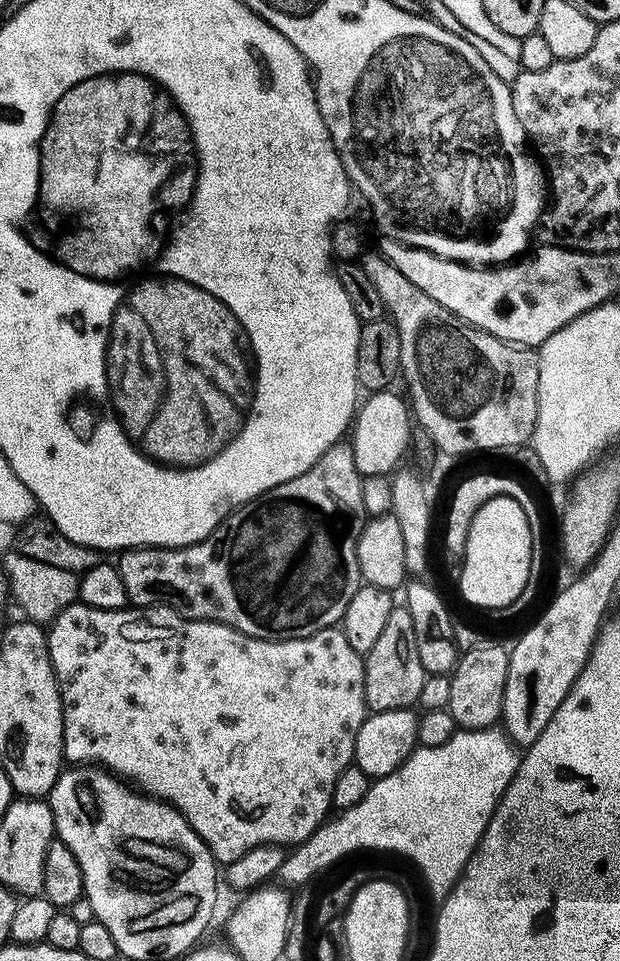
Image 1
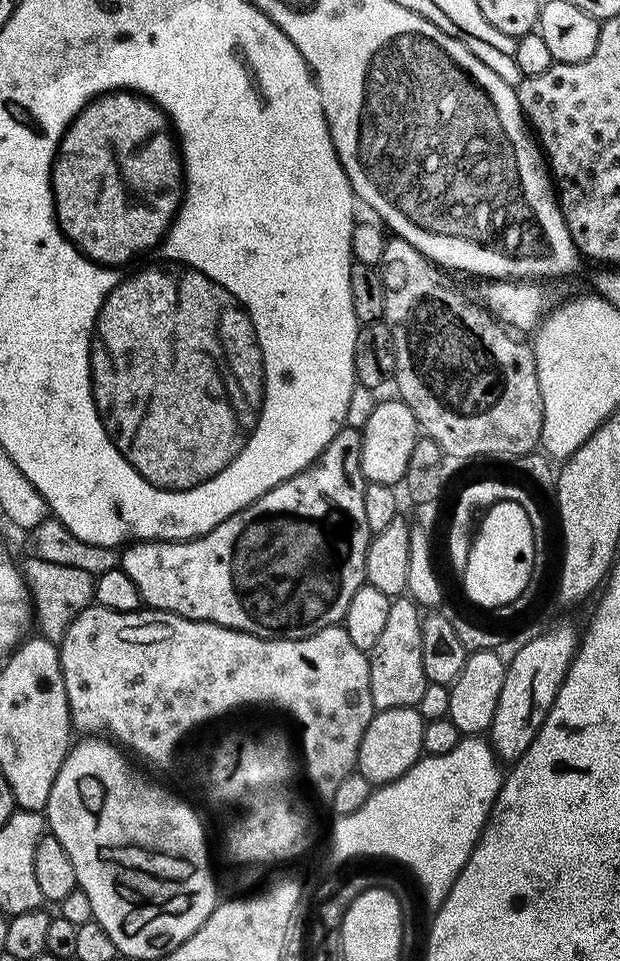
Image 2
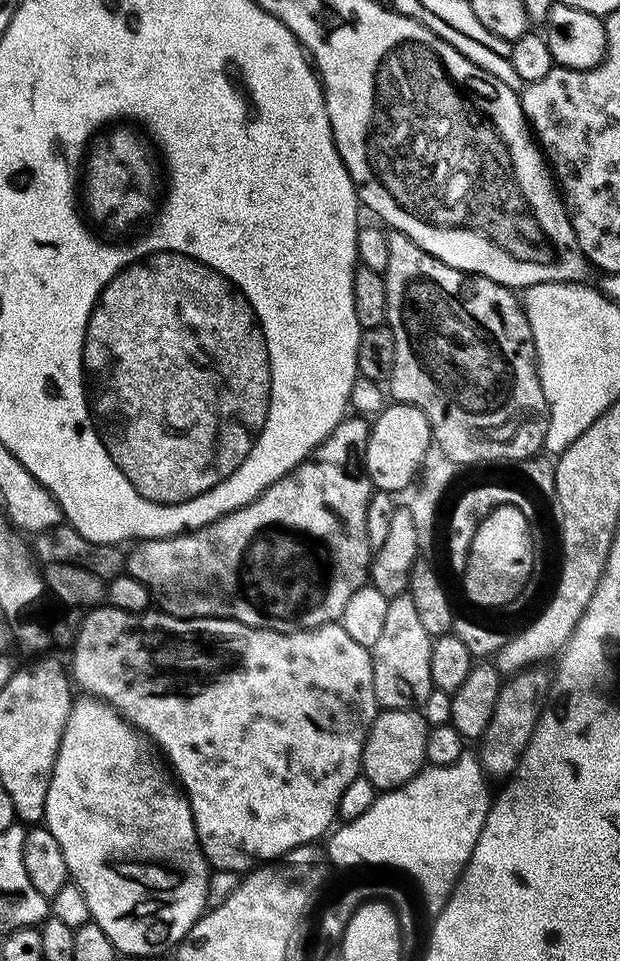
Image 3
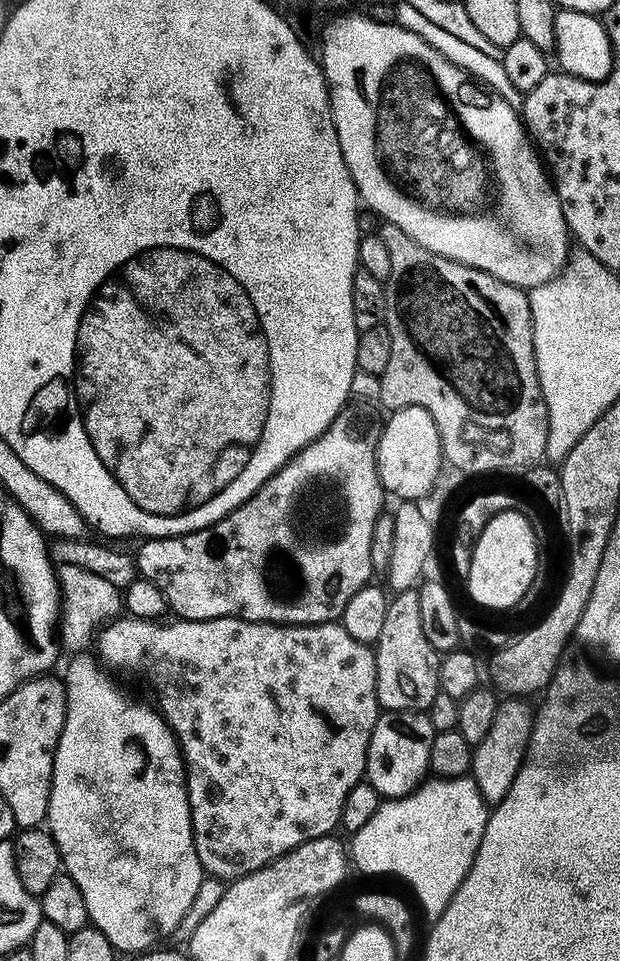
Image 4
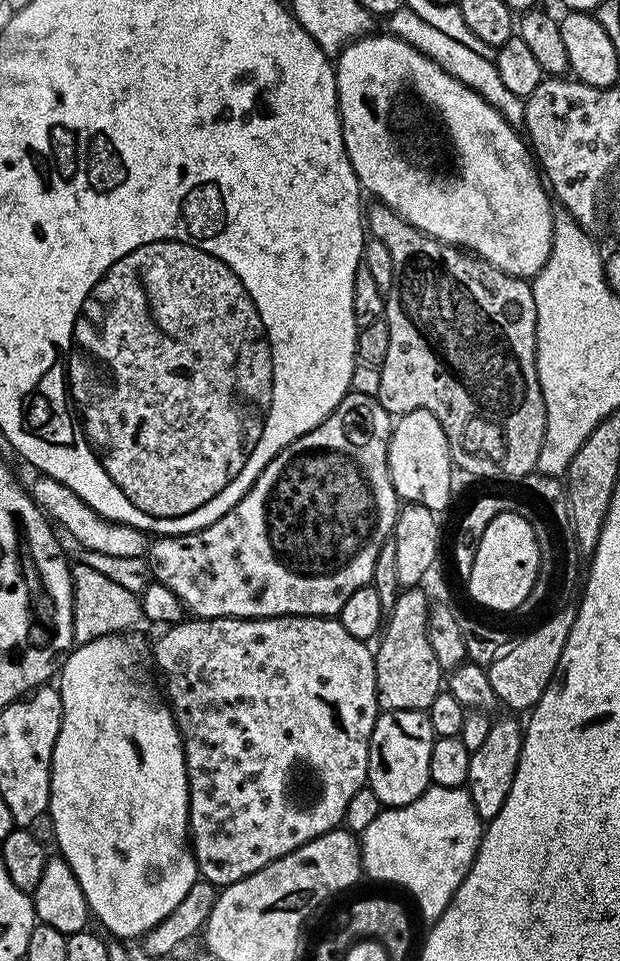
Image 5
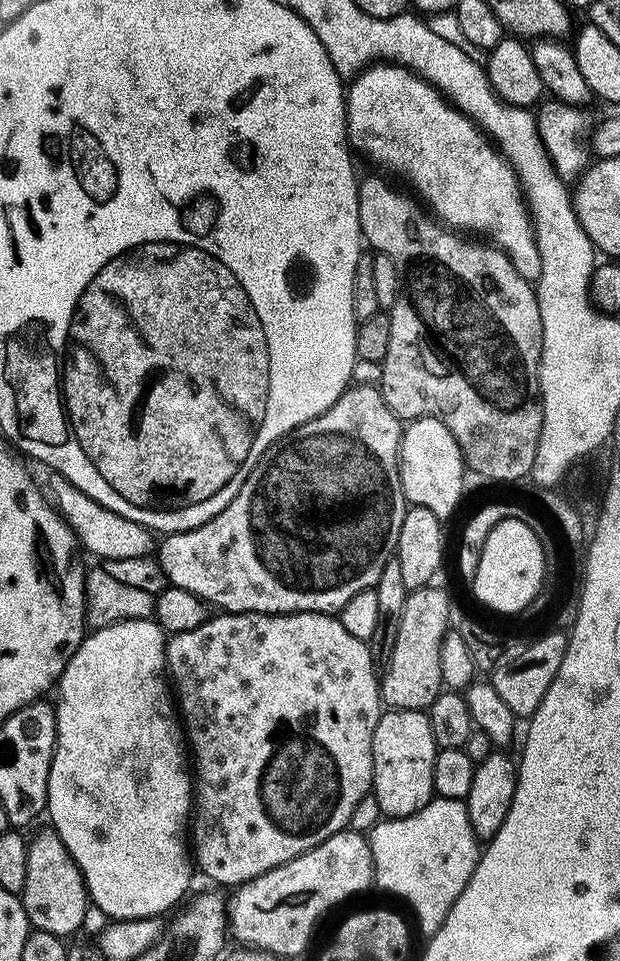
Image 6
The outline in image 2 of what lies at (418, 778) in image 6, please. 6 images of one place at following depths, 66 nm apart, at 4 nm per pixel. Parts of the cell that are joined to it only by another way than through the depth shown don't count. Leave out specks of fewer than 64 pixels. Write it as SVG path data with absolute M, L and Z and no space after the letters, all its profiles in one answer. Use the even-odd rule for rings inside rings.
M385 708L377 711L362 734L356 768L374 786L402 778L402 774L406 774L406 770L410 770L410 766L414 766L424 752L425 725L416 708Z

